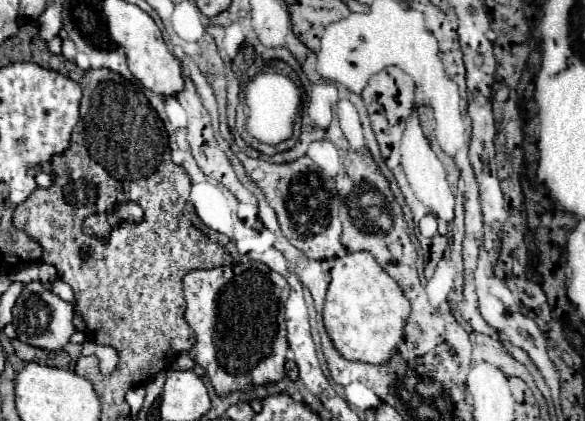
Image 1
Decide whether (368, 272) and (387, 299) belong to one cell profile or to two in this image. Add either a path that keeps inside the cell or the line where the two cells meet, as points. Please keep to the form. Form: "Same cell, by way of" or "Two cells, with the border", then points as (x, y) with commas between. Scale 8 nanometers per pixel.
Same cell, by way of (387, 292)

